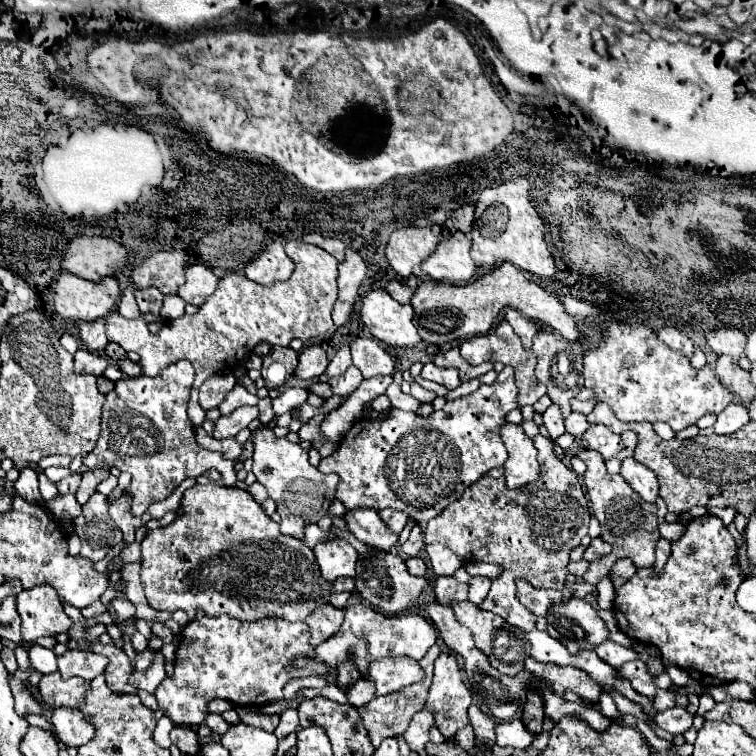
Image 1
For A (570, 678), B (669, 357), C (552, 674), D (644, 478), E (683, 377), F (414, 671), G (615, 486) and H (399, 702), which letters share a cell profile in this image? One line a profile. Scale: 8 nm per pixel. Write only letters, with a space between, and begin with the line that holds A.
A C
B E
D
F
G
H

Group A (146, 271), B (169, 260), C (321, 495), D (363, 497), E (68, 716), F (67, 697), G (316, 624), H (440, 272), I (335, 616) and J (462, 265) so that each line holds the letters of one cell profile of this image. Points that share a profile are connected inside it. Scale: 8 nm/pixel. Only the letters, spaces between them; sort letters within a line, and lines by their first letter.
A B
C
D
E
F
G I
H J

